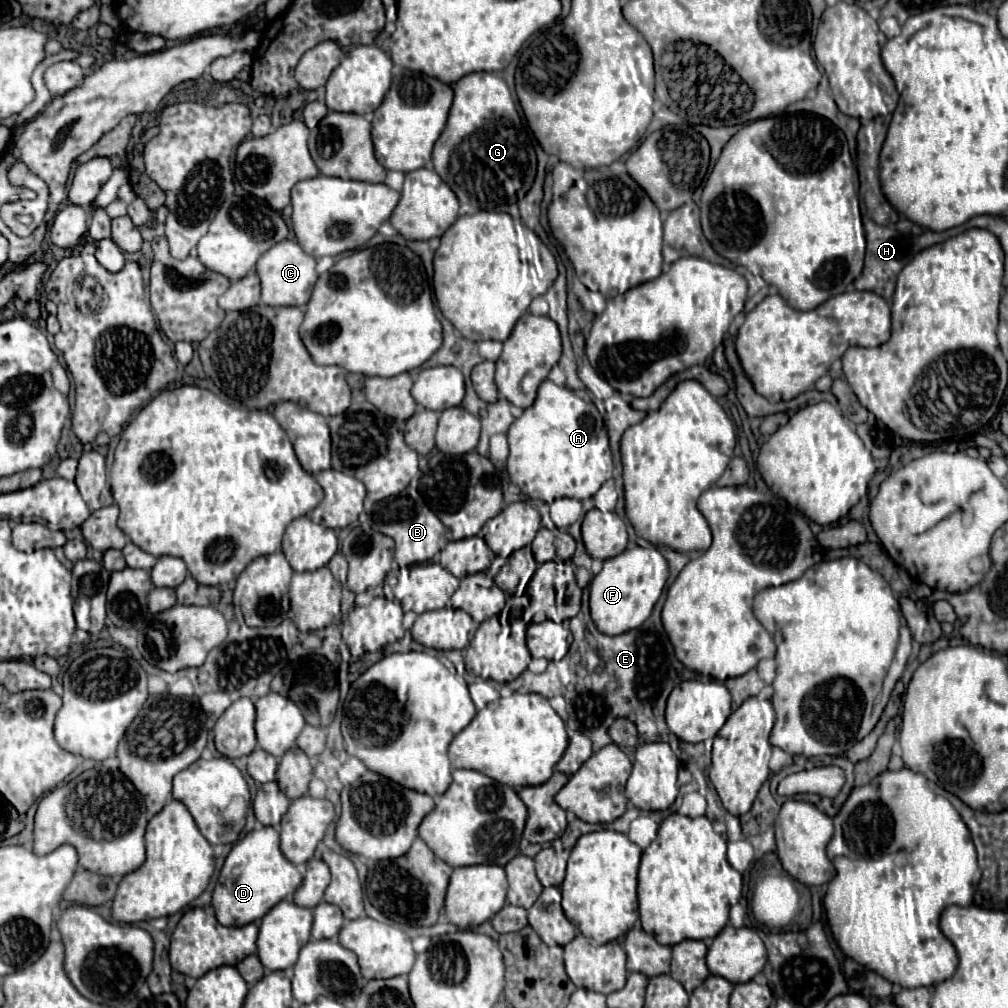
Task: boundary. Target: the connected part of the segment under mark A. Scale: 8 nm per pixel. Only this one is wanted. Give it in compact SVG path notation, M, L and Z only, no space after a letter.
M544 380L530 408L508 428L510 456L506 470L510 482L526 496L551 504L556 498L592 498L612 478L612 454L600 412L578 398L570 388Z

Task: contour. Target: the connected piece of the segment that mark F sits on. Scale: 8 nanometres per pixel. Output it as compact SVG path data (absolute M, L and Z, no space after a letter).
M636 546L610 560L604 560L604 568L590 584L590 614L596 628L608 636L638 628L652 614L652 608L666 586L666 580L668 564L656 548Z

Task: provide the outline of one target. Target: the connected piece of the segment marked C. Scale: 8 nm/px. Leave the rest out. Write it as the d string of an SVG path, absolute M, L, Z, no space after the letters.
M282 240L270 248L270 252L264 252L258 258L256 274L262 282L262 302L268 306L304 306L310 300L310 292L318 280L316 260L294 240Z

